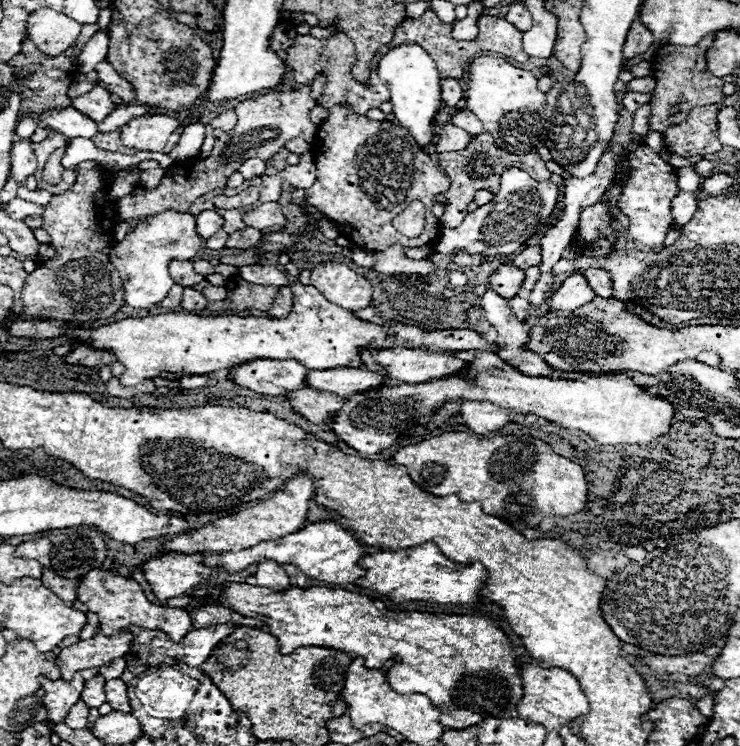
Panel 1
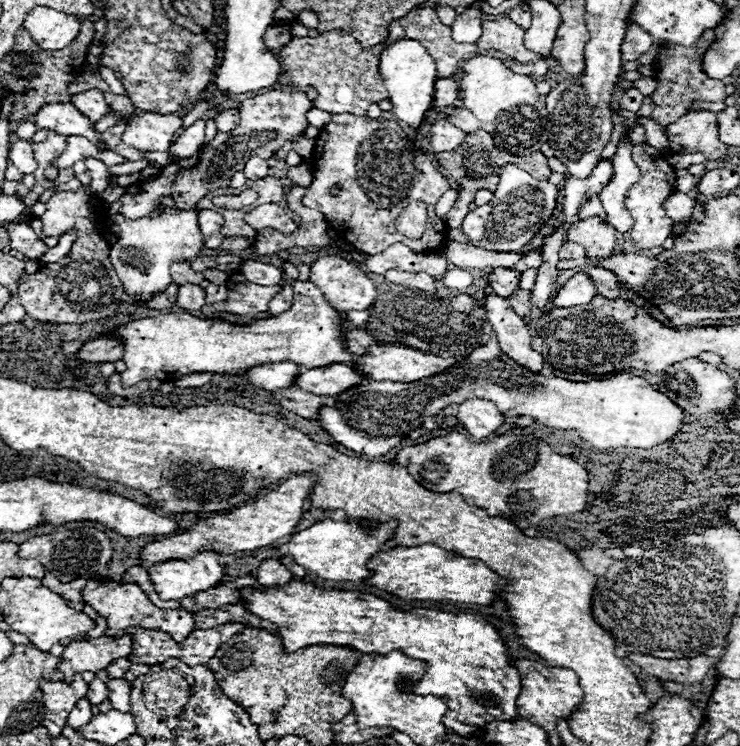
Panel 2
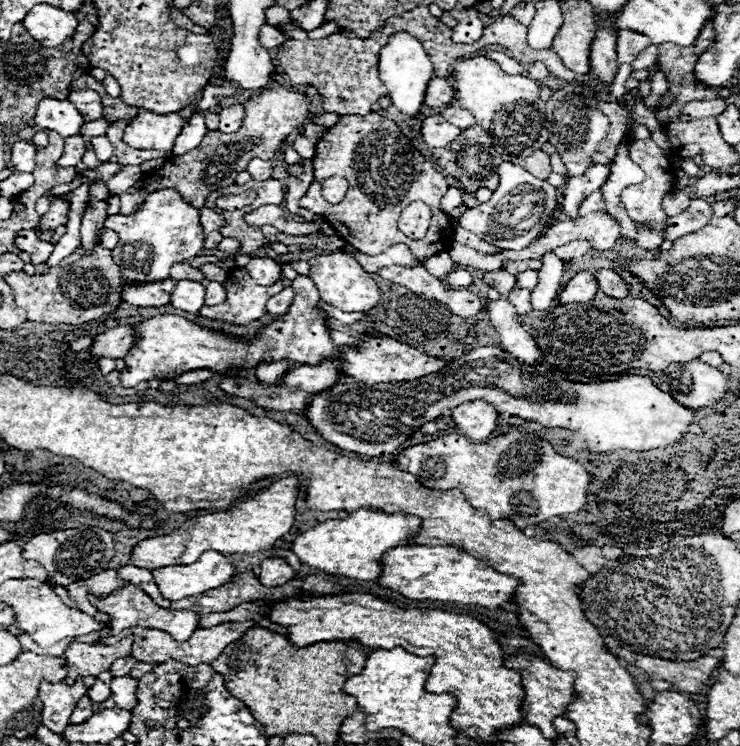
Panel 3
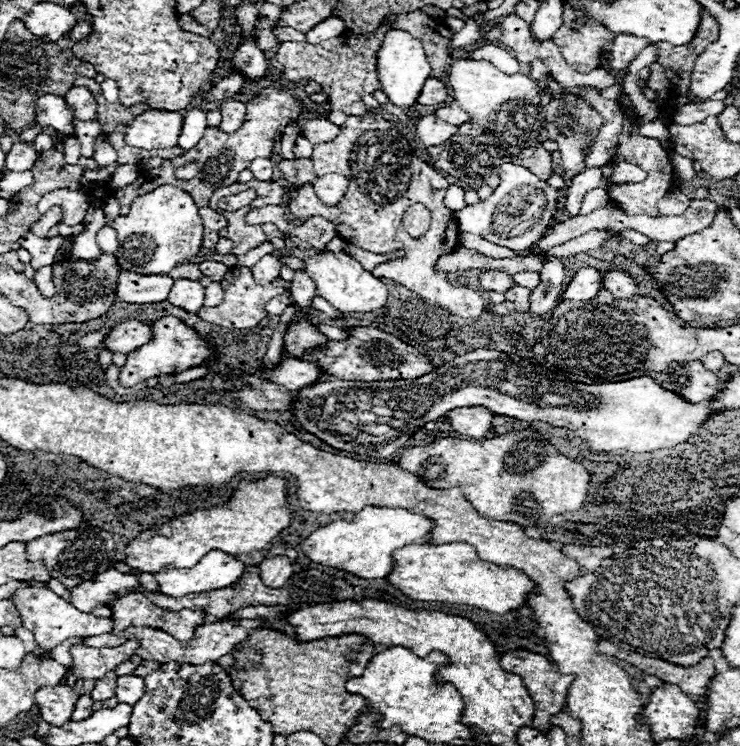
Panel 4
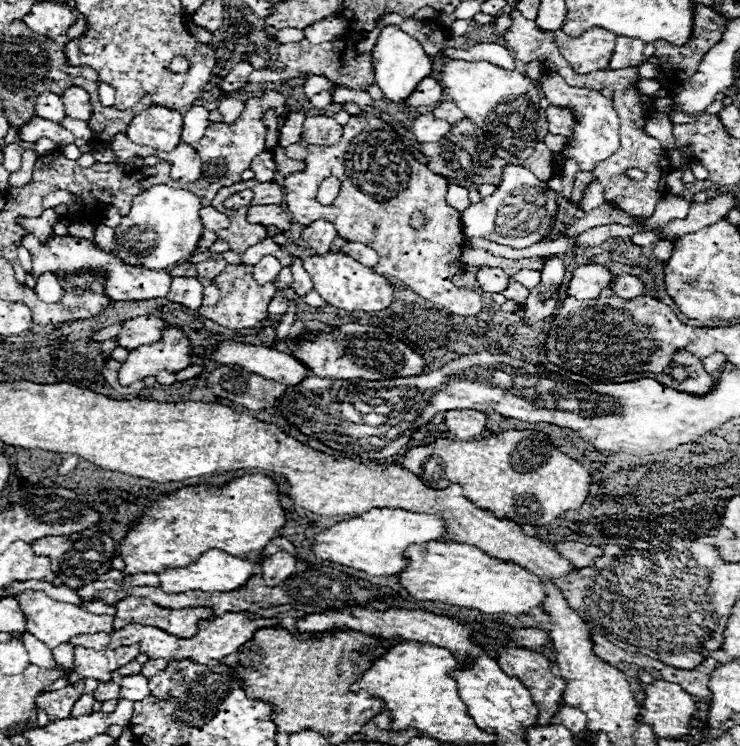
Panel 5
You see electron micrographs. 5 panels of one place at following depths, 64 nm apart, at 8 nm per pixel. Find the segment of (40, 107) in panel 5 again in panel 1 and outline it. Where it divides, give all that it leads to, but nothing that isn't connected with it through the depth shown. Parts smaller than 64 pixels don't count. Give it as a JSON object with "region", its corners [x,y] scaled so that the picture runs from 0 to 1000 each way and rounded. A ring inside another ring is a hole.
{"region":[[[97,142],[81,150],[59,150],[54,153],[54,169],[68,172],[89,182],[89,188],[100,185],[124,185],[132,180],[132,166],[124,164],[119,155],[103,150]]]}

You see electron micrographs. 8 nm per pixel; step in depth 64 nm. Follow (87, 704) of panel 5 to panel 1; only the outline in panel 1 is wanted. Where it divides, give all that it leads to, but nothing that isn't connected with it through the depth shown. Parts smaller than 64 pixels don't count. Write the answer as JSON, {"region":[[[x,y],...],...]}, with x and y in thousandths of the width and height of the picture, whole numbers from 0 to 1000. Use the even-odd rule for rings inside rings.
{"region":[[[105,941],[103,946],[97,946],[97,952],[92,954],[92,962],[86,962],[86,971],[97,979],[116,976],[116,971],[119,971],[119,946],[114,946],[114,941]]]}

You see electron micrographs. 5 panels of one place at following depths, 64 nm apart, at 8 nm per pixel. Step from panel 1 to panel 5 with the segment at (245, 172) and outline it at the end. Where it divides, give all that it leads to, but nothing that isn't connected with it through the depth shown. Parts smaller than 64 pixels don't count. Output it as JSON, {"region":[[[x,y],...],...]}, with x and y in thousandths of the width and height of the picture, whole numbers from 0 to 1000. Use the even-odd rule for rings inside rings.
{"region":[[[357,204],[351,209],[346,209],[341,214],[341,231],[343,231],[343,239],[349,244],[368,244],[370,241],[370,233],[373,233],[373,217],[370,217],[370,209],[368,204]]]}

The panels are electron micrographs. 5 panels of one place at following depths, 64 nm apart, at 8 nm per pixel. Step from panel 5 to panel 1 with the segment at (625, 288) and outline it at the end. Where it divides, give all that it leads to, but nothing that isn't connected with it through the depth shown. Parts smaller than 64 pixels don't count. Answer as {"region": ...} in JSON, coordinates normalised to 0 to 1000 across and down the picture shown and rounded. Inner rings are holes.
{"region":[[[795,359],[784,362],[784,367],[792,373],[797,386],[805,391],[811,399],[827,399],[827,383],[824,383],[824,367],[811,362],[811,359]]]}

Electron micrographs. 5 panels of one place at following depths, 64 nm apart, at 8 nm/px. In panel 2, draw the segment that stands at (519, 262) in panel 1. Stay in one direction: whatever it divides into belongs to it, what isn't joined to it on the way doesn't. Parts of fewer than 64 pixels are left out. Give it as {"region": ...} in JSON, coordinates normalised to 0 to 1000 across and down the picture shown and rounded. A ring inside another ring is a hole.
{"region":[[[714,335],[714,338],[708,340],[708,346],[700,349],[700,351],[692,357],[692,362],[708,365],[708,362],[714,362],[714,359],[727,359],[730,354],[732,354],[732,340],[724,338],[724,335]]]}

